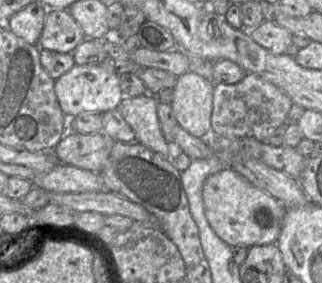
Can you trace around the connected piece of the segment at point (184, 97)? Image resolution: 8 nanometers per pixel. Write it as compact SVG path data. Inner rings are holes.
M187 72L173 88L172 112L178 125L190 135L206 139L211 134L213 87L202 76Z

